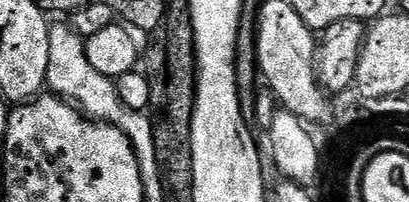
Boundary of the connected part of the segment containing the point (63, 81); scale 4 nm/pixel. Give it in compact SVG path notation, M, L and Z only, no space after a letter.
M67 23L49 27L48 37L50 38L50 66L48 67L47 87L51 89L60 99L68 101L69 104L80 109L85 117L91 118L97 122L106 124L115 124L117 128L122 129L125 134L132 140L132 148L136 151L136 157L140 160L140 172L144 176L145 185L152 186L157 183L158 177L161 175L161 165L156 162L156 142L154 139L154 124L147 120L143 111L132 111L120 100L117 85L111 79L102 74L98 74L98 70L94 70L94 66L90 66L90 58L86 54L85 37L79 36L72 27Z

